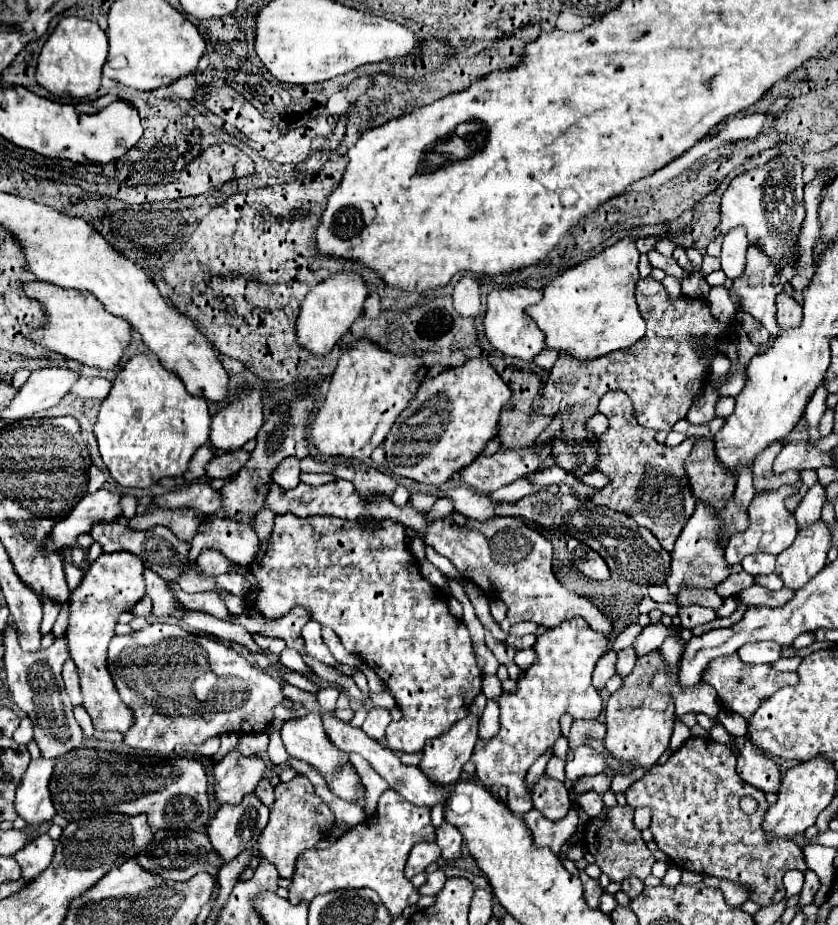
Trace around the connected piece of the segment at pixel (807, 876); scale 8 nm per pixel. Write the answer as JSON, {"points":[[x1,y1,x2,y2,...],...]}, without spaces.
{"points":[[806,870,806,872,804,872,804,888,802,888,802,892,800,892,800,894,802,894,802,896,800,896,800,906,806,906,806,904,812,902,812,896,816,894,818,886,820,886,818,874,816,874,814,870]]}

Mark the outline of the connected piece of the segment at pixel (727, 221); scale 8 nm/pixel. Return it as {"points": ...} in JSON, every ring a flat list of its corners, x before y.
{"points":[[780,154,764,166,736,176,722,196,720,232,726,234,742,224,748,232,748,242,764,248,770,258,784,258,784,254,792,258,796,230,800,230,800,222,804,220,802,190,802,160,794,154]]}

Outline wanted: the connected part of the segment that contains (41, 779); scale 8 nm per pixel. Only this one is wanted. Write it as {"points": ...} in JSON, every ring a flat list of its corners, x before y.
{"points":[[36,758,30,762,28,770,20,786,16,788,16,812,22,816,30,826,38,826,42,822,50,822,56,814,52,796,48,790,56,760]]}

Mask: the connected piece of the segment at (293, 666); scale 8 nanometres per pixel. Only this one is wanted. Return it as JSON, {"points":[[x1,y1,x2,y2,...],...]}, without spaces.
{"points":[[285,648,280,655,280,663,291,671,310,676,314,671,303,661,302,656,290,648]]}

